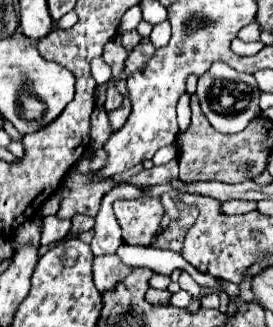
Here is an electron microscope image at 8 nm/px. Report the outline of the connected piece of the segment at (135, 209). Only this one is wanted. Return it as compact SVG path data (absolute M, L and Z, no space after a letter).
M135 198L113 202L113 212L123 230L123 242L131 246L149 246L157 236L165 208L159 198Z

